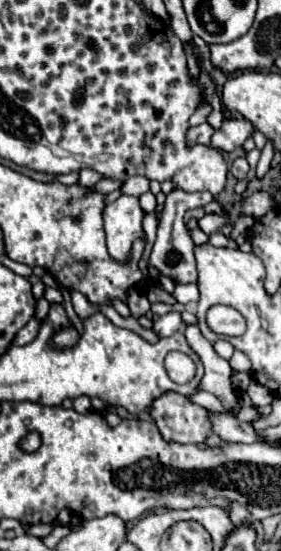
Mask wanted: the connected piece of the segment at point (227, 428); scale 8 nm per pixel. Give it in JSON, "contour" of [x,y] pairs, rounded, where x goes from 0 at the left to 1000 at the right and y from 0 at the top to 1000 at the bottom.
{"contour":[[[737,746],[744,753],[744,764],[751,764],[751,775],[758,775],[758,786],[779,789],[794,800],[815,800],[815,804],[907,804],[907,800],[929,800],[907,786],[907,779],[886,771],[886,768],[858,768],[829,757],[829,750],[801,746],[801,750],[758,750],[758,746]]]}

